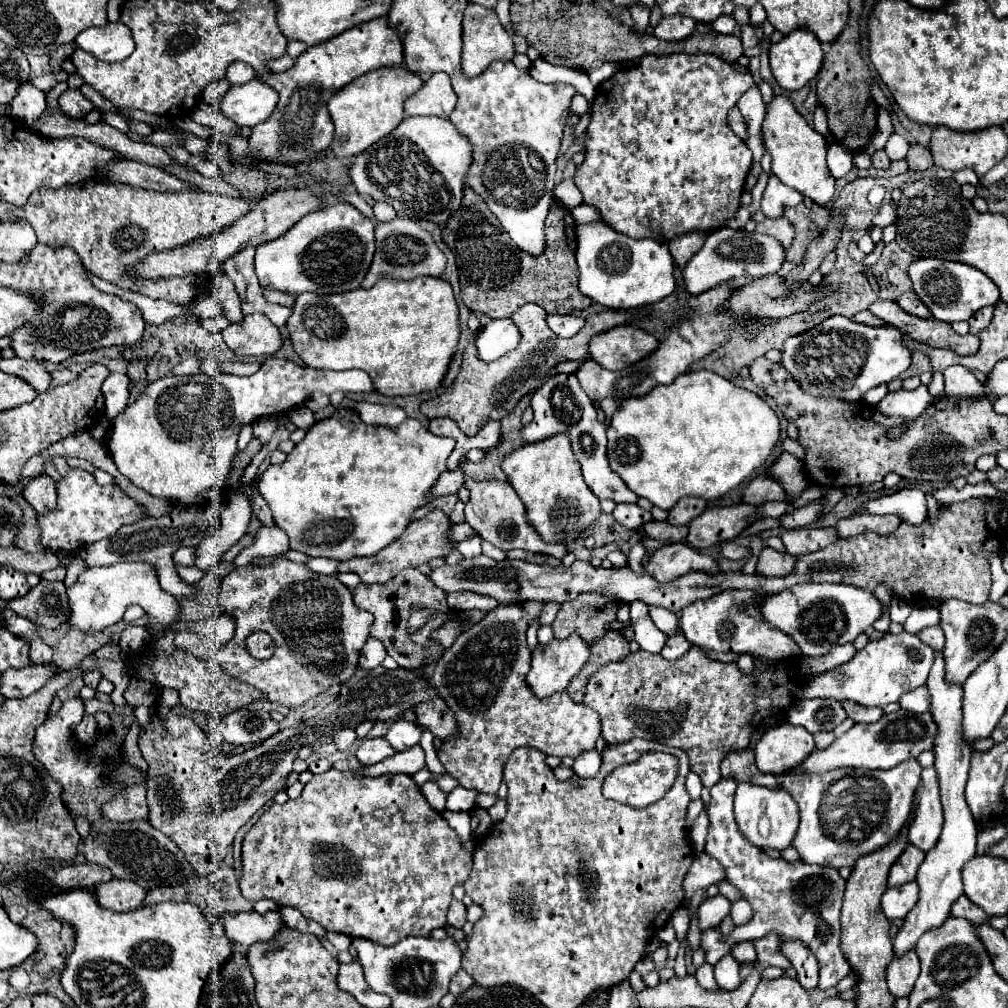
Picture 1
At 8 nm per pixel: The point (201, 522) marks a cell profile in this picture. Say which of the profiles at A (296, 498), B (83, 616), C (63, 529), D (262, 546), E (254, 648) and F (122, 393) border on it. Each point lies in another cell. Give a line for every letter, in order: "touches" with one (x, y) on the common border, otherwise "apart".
A: apart
B: touches (134, 562)
C: touches (111, 533)
D: apart
E: apart
F: apart

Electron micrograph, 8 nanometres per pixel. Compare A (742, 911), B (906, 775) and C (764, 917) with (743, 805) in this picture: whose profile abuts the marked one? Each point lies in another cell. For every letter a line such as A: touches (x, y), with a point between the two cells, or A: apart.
A: apart
B: touches (797, 810)
C: touches (738, 826)

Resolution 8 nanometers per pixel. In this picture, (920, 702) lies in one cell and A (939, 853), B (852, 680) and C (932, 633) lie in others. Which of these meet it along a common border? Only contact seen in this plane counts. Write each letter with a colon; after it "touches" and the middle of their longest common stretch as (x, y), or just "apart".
A: touches (930, 696)
B: touches (909, 691)
C: apart

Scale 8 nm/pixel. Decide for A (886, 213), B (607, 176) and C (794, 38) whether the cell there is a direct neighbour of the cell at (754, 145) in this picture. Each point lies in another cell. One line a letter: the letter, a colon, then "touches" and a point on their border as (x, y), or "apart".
A: apart
B: touches (748, 149)
C: apart

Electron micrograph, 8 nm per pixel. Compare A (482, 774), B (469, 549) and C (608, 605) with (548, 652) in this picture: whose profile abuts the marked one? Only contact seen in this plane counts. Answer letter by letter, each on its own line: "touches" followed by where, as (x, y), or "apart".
A: touches (531, 691)
B: apart
C: touches (574, 634)

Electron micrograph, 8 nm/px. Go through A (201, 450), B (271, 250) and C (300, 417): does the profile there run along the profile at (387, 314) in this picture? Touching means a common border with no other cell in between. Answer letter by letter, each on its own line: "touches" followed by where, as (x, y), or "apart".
A: touches (344, 369)
B: touches (327, 294)
C: apart

